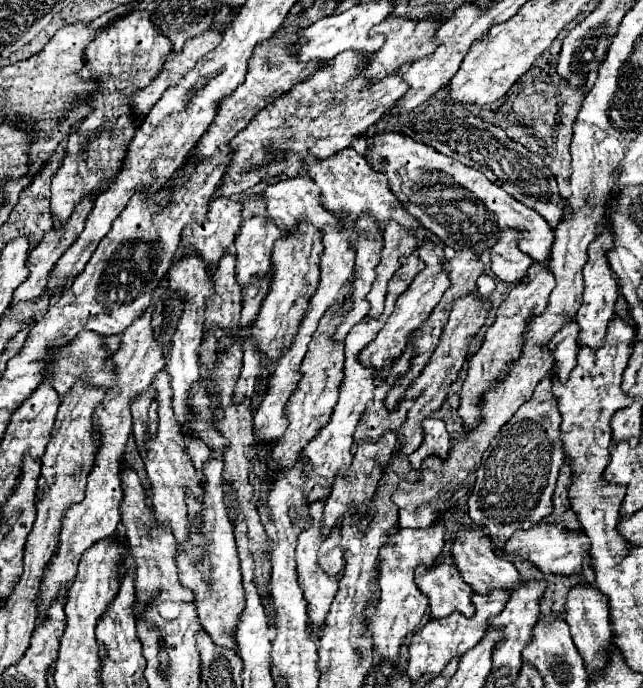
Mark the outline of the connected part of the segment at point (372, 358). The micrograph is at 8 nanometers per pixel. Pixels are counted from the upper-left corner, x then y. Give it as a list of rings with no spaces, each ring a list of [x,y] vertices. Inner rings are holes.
[[[440,240],[422,242],[420,248],[416,250],[416,254],[424,260],[426,268],[414,278],[410,288],[406,288],[406,292],[402,292],[402,296],[398,296],[396,308],[390,314],[390,318],[388,318],[386,326],[382,328],[382,332],[378,332],[378,336],[366,348],[362,348],[362,352],[358,354],[360,364],[366,366],[366,368],[374,368],[374,372],[382,370],[386,366],[386,362],[396,362],[402,356],[402,352],[406,348],[406,342],[408,342],[408,336],[422,326],[422,322],[430,316],[430,312],[436,308],[436,304],[440,302],[442,294],[450,286],[448,272],[444,270],[444,264],[446,264],[444,244]]]

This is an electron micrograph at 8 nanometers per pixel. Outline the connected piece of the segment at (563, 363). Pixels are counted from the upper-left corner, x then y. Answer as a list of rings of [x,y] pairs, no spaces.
[[[576,318],[570,320],[568,324],[564,324],[564,328],[560,332],[554,334],[552,340],[548,340],[546,348],[554,354],[554,370],[552,370],[552,376],[556,376],[560,382],[568,380],[568,374],[574,370],[576,366],[576,352],[580,348],[578,344],[578,322]]]

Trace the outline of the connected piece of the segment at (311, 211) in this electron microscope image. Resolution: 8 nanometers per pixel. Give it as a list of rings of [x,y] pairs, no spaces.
[[[298,174],[296,178],[290,180],[280,180],[276,184],[268,184],[262,192],[262,198],[266,202],[266,210],[268,210],[268,218],[282,228],[284,232],[294,232],[298,222],[302,222],[306,218],[306,222],[314,224],[316,228],[324,228],[328,224],[334,222],[334,216],[322,206],[320,202],[320,192],[318,186],[306,176],[306,174]]]

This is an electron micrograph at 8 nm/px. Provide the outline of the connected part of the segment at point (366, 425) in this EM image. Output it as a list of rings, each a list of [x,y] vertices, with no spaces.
[[[376,394],[372,398],[372,402],[366,406],[358,426],[356,426],[356,432],[354,432],[354,444],[362,442],[362,440],[370,440],[370,442],[378,442],[380,436],[386,432],[386,430],[392,430],[396,432],[396,428],[406,420],[406,412],[408,412],[408,404],[410,400],[414,400],[414,396],[402,396],[402,400],[392,408],[388,410],[382,402],[382,398]]]

